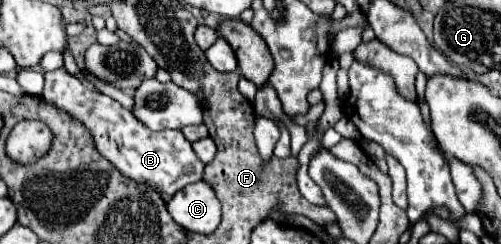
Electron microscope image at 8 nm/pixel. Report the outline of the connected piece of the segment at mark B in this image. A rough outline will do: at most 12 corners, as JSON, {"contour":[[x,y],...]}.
{"contour":[[64,68],[44,100],[88,128],[94,148],[168,202],[202,180],[180,130],[152,132]]}

